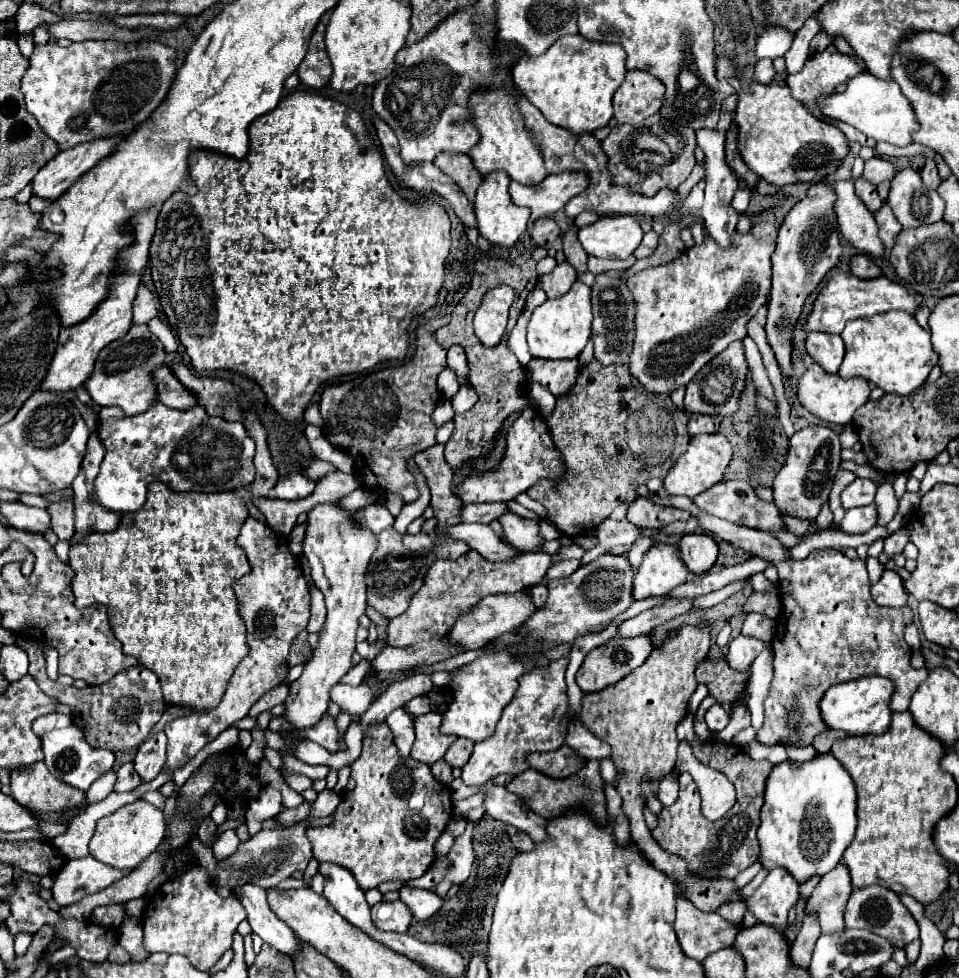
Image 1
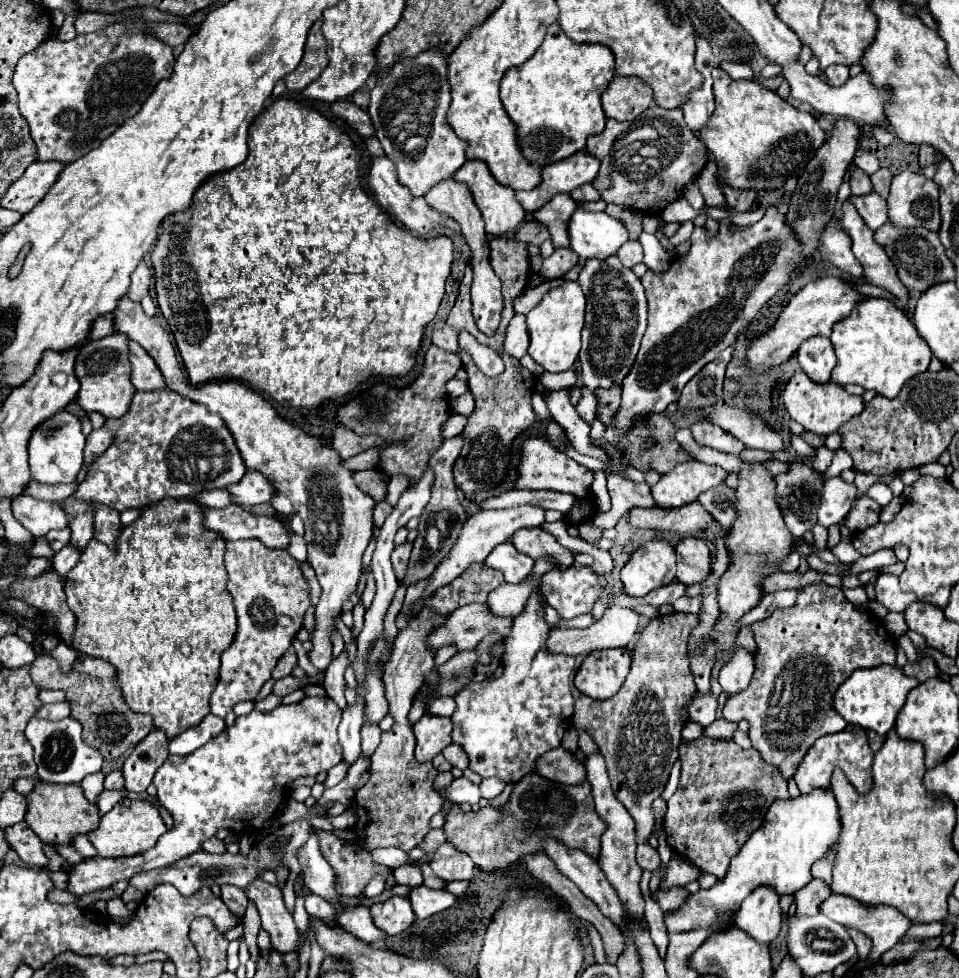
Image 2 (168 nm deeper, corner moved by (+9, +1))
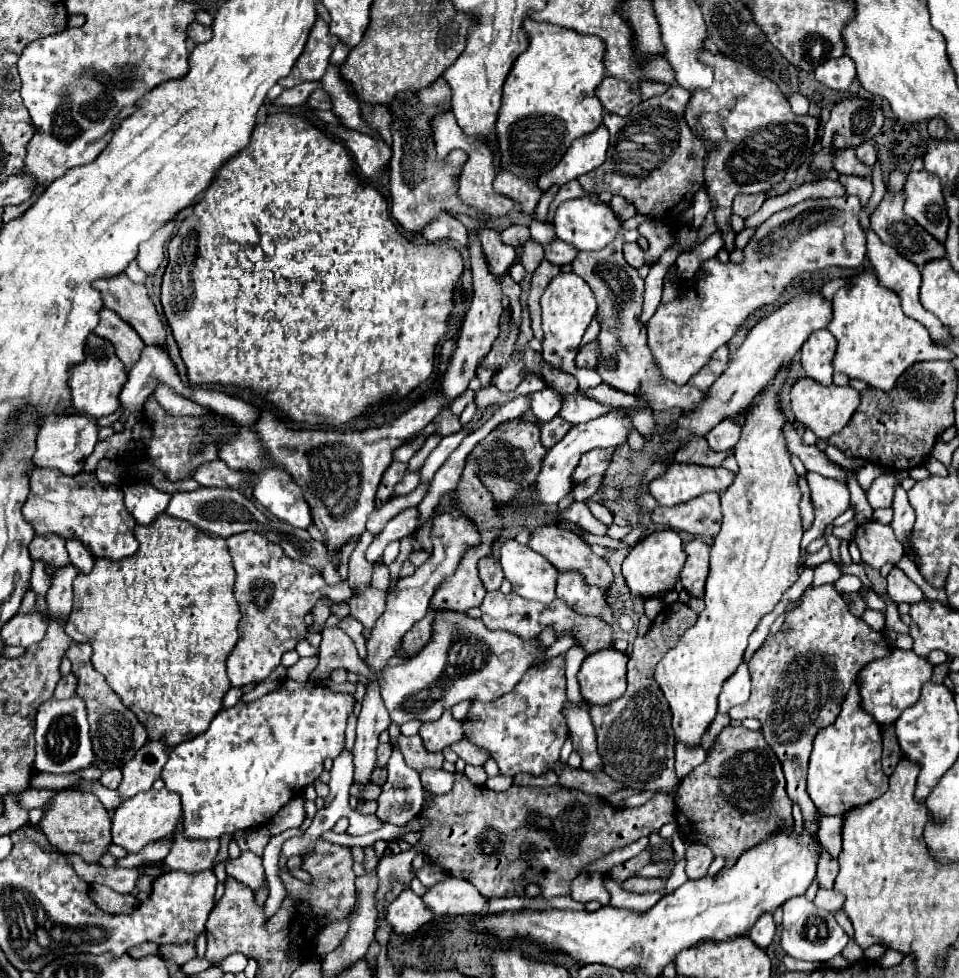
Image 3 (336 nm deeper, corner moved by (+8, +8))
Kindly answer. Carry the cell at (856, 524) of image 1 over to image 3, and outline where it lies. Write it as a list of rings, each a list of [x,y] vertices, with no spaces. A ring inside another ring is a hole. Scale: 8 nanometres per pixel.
[[[892,473],[892,475],[880,475],[880,477],[872,483],[872,487],[868,489],[868,493],[866,493],[868,503],[872,505],[872,509],[890,507],[890,505],[892,505],[894,491],[896,491],[898,485],[900,485],[900,477],[896,477],[894,473]]]

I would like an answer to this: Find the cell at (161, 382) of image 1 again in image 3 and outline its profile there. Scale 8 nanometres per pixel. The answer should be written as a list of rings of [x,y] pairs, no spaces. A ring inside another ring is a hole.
[[[104,307],[100,311],[100,323],[96,325],[94,333],[98,337],[108,339],[114,345],[116,355],[120,357],[120,361],[124,365],[134,365],[140,359],[140,351],[144,347],[144,341],[134,333],[134,329],[126,321],[122,321],[110,309]]]

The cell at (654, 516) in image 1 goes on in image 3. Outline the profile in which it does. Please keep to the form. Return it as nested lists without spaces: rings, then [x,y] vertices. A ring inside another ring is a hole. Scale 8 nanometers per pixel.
[[[704,493],[702,497],[696,497],[688,503],[674,507],[656,507],[652,513],[652,523],[712,539],[720,531],[722,523],[720,495]]]

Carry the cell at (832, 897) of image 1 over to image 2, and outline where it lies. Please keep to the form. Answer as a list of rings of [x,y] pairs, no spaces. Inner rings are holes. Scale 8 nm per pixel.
[[[829,850],[825,858],[821,858],[821,860],[817,860],[817,862],[813,864],[813,868],[811,868],[813,878],[819,878],[819,880],[823,880],[823,882],[829,886],[829,884],[831,884],[833,864],[835,864],[835,850]]]

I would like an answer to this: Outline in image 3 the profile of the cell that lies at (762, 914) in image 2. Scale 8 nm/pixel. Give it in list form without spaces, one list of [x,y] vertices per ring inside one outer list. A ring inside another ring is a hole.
[[[766,913],[766,915],[762,915],[762,917],[756,921],[756,925],[752,927],[750,939],[752,939],[760,949],[766,949],[766,947],[770,945],[770,941],[772,941],[774,933],[776,933],[774,919],[772,919],[772,915]]]

